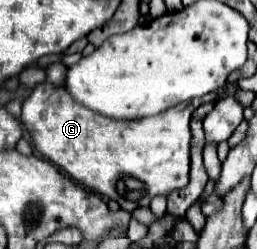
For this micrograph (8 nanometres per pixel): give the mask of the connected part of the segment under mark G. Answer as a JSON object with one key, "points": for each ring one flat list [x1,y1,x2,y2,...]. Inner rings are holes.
{"points":[[50,82,38,84,22,104,22,124,44,158,60,166,76,182,116,200,122,210,132,212,148,206,158,194,168,196,172,190,188,184,188,146,190,116,204,102,216,102,218,94,172,106,162,114,138,120,112,120,100,116,70,98,68,90],[134,178,142,184,134,184]]}

